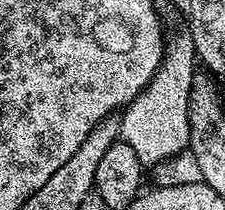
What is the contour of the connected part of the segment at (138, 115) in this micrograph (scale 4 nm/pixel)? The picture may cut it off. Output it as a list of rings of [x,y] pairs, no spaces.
[[[186,28],[181,31],[181,44],[171,43],[164,51],[163,60],[159,64],[153,78],[124,108],[120,117],[120,139],[129,144],[137,153],[137,158],[145,166],[156,166],[160,162],[183,152],[191,139],[191,127],[188,120],[188,102],[191,100],[192,82],[197,75],[197,57],[192,34]]]

